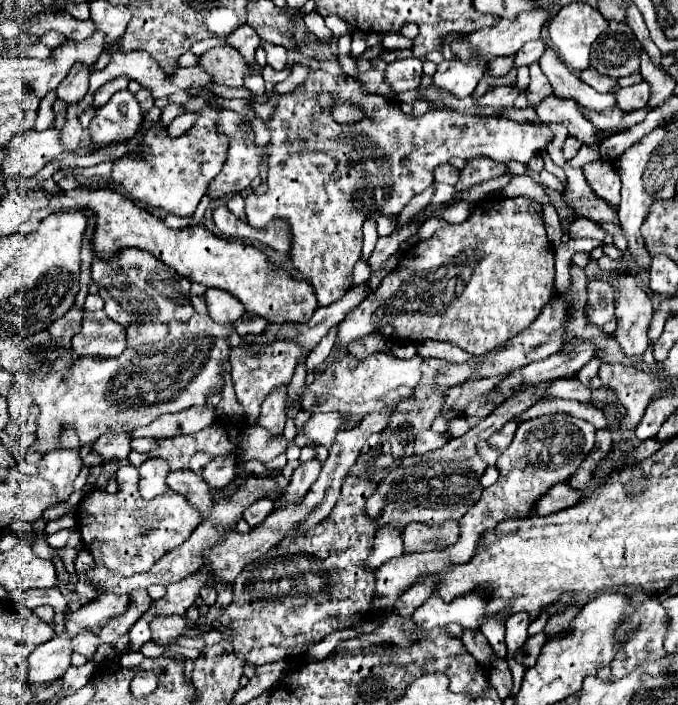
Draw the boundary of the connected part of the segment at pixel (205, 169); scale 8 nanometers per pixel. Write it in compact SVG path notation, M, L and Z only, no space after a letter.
M205 107L199 113L199 121L189 129L189 133L177 139L169 139L165 127L159 123L149 127L143 135L143 143L149 147L147 153L139 161L133 161L131 153L121 157L115 163L111 177L119 181L137 201L161 207L163 211L179 217L191 217L209 183L219 173L229 145L229 139L225 135L219 135L215 129L217 109Z

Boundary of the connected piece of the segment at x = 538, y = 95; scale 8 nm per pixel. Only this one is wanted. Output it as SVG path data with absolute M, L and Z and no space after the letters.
M531 63L529 69L531 69L531 83L529 83L527 99L529 99L529 103L537 103L539 99L549 97L553 91L551 91L551 85L549 85L547 77L541 73L537 63Z

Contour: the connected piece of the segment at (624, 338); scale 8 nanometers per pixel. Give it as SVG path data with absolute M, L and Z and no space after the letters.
M627 271L617 277L617 319L619 327L615 339L619 341L625 357L631 363L641 363L643 353L649 347L647 329L653 315L653 305L647 293L637 285L635 277Z

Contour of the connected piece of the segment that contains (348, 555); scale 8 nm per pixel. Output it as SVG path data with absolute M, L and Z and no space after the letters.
M347 475L343 481L343 491L339 495L333 511L307 533L285 537L267 557L253 561L239 573L233 583L233 601L221 615L221 625L235 631L235 653L241 653L243 661L253 665L263 665L271 661L289 659L303 655L313 643L325 639L325 635L337 629L349 629L363 621L371 613L371 599L375 593L375 571L365 569L365 561L373 547L373 537L377 533L377 521L367 515L365 501L377 489L377 481Z

